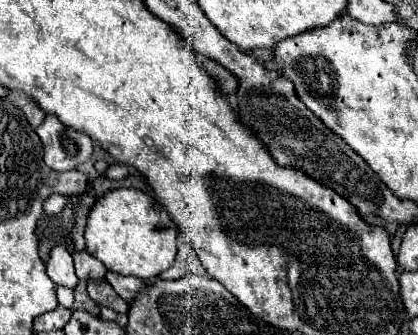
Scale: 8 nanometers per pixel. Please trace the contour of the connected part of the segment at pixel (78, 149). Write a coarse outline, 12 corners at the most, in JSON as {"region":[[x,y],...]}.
{"region":[[45,115],[37,127],[43,159],[55,171],[77,169],[91,137]]}

